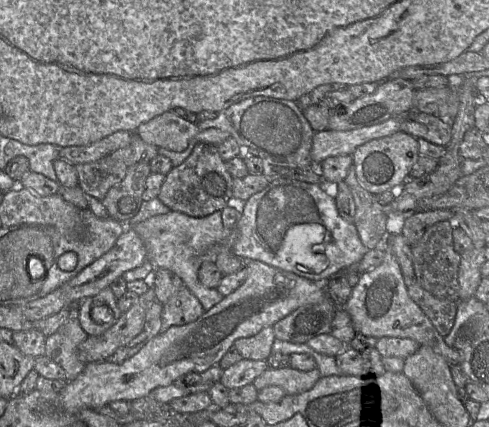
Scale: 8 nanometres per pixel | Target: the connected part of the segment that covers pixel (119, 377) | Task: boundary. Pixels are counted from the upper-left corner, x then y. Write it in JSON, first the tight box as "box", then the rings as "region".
{"box":[59,260,328,411],"region":[[[242,260],[247,268],[244,282],[197,320],[161,331],[122,363],[108,360],[86,363],[82,373],[68,381],[59,392],[63,408],[67,411],[81,408],[98,410],[115,400],[131,402],[147,396],[156,388],[173,384],[187,373],[206,371],[219,365],[237,339],[252,337],[265,327],[273,327],[297,308],[318,303],[327,295],[328,280],[311,280],[261,261]]]}

